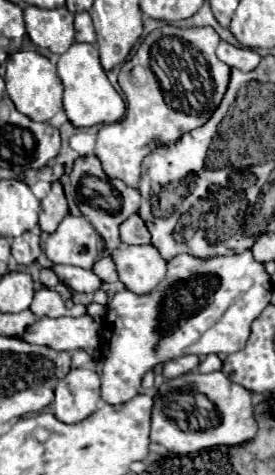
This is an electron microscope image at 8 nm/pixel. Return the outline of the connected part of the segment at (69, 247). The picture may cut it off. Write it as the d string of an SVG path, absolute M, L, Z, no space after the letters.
M67 215L55 233L49 235L45 255L51 263L75 265L81 269L93 269L101 255L99 235L85 217Z

